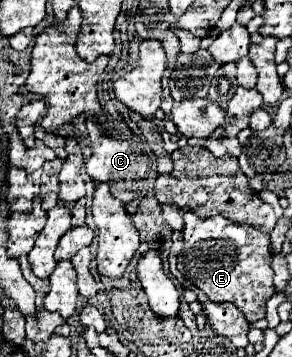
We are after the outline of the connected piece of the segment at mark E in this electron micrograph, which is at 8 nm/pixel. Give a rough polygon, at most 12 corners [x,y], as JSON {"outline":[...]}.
{"outline":[[183,215],[177,269],[249,323],[275,295],[269,235]]}

